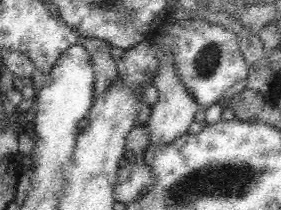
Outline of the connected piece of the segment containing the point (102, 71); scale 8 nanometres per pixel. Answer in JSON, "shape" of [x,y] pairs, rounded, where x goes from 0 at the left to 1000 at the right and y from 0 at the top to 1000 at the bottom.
{"shape":[[[285,171],[278,195],[324,267],[338,395],[331,414],[331,471],[395,414],[423,371],[413,290],[395,267],[399,214],[377,195]]]}

